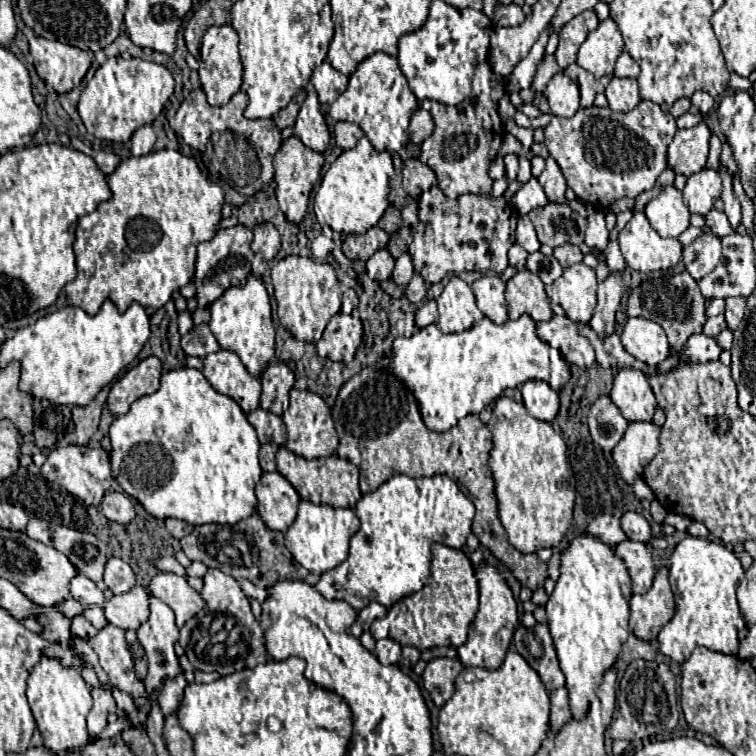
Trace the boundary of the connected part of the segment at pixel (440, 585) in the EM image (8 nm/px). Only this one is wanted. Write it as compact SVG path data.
M432 544L432 574L426 586L396 602L388 615L373 622L370 630L376 640L387 637L400 642L402 646L416 646L418 650L434 646L460 646L468 638L470 624L478 610L478 580L474 566L462 550Z

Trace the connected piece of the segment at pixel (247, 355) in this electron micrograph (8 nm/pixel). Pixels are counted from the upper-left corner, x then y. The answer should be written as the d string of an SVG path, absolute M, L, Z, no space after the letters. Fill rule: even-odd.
M248 274L244 286L230 286L216 302L210 304L210 328L218 344L240 356L246 370L254 376L274 358L274 324L270 310L270 296L264 282L256 274Z

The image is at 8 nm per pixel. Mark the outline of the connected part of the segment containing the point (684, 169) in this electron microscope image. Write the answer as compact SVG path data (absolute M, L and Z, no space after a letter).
M700 122L694 128L678 130L672 144L668 146L668 166L684 176L700 172L708 158L710 128L706 122Z

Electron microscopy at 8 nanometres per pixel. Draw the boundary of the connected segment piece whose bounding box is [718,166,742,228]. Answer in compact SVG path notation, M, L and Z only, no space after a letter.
M720 166L720 168L718 168L718 172L720 172L720 178L722 178L724 214L728 216L730 224L736 228L736 226L740 224L742 216L740 216L740 202L738 202L738 198L736 198L736 194L734 194L734 190L732 190L732 174L730 174L724 166Z

